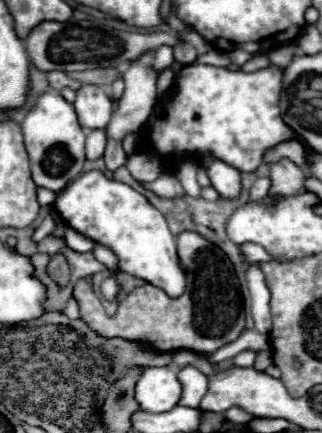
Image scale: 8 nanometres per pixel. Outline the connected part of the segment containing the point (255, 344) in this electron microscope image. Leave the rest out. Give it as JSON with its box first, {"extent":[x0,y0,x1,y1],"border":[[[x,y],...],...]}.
{"extent":[207,329,271,363],"border":[[[245,329],[235,341],[231,341],[229,345],[223,345],[223,349],[219,349],[219,353],[213,353],[207,359],[215,361],[215,363],[223,363],[223,361],[233,359],[235,355],[239,355],[239,353],[245,350],[260,352],[270,348],[271,344],[267,335],[261,335],[255,329]]]}

